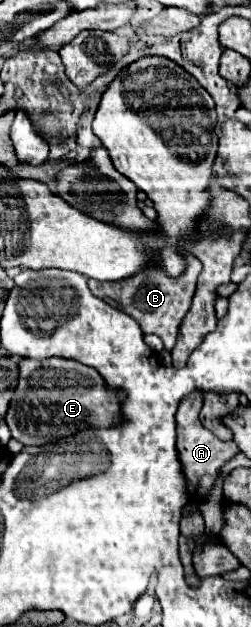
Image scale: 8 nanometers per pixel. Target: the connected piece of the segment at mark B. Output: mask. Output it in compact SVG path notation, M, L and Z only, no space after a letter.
M185 255L185 259L187 259L187 269L177 279L169 279L159 267L147 267L147 269L143 269L143 273L137 273L129 281L113 281L113 283L89 281L89 289L95 297L107 301L109 305L113 305L113 307L119 305L121 311L131 315L141 325L143 333L157 335L163 341L165 349L171 351L177 341L179 325L189 311L191 297L193 297L195 285L197 285L197 277L201 273L201 263L193 255Z

